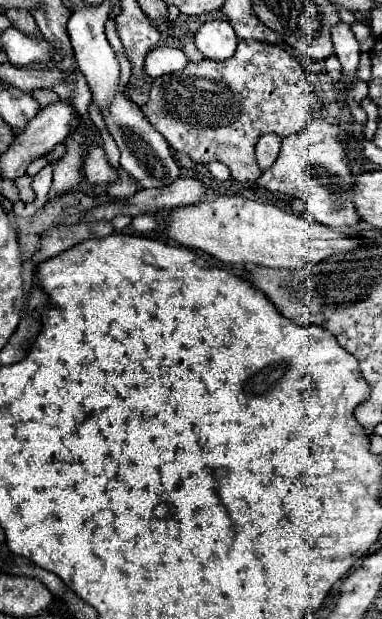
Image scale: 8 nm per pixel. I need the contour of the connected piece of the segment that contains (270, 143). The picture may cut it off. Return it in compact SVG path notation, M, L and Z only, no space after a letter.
M279 134L259 136L259 140L255 144L255 154L257 154L257 164L259 164L261 170L267 170L277 160L281 140L283 140L283 136L279 136Z

